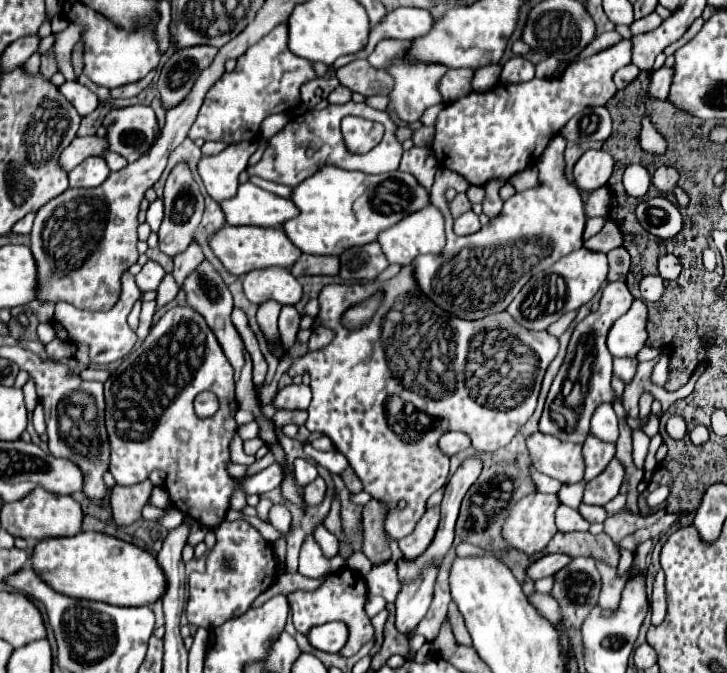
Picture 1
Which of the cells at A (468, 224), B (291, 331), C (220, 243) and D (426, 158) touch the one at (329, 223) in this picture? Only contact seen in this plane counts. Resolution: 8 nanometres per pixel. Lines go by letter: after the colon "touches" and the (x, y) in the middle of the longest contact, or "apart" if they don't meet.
A: apart
B: apart
C: touches (290, 240)
D: touches (414, 177)

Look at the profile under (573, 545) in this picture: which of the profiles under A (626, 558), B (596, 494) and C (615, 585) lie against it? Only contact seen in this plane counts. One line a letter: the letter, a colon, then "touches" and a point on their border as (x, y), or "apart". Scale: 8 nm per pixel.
A: touches (618, 552)
B: apart
C: touches (606, 562)

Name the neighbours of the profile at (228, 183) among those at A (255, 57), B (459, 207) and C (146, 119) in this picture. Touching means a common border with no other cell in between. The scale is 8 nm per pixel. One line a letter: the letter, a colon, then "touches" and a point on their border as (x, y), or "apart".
A: touches (243, 140)
B: apart
C: apart

